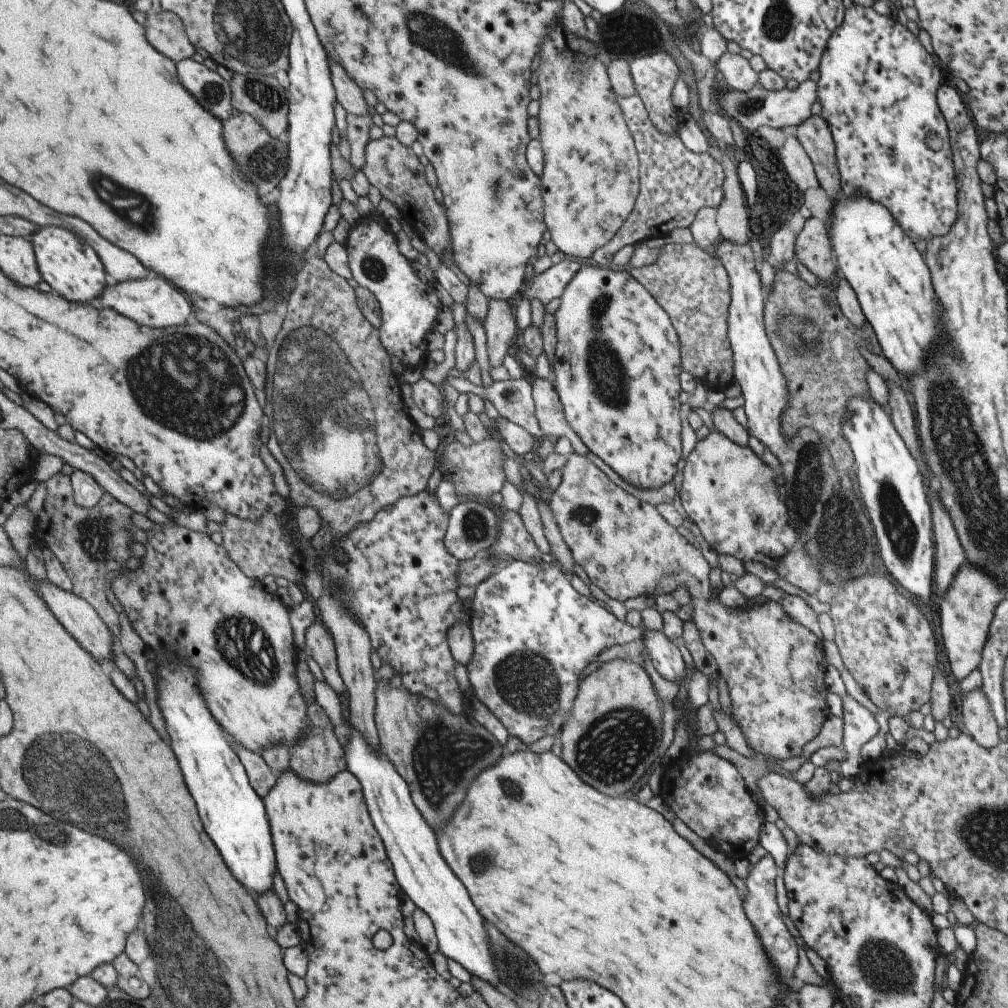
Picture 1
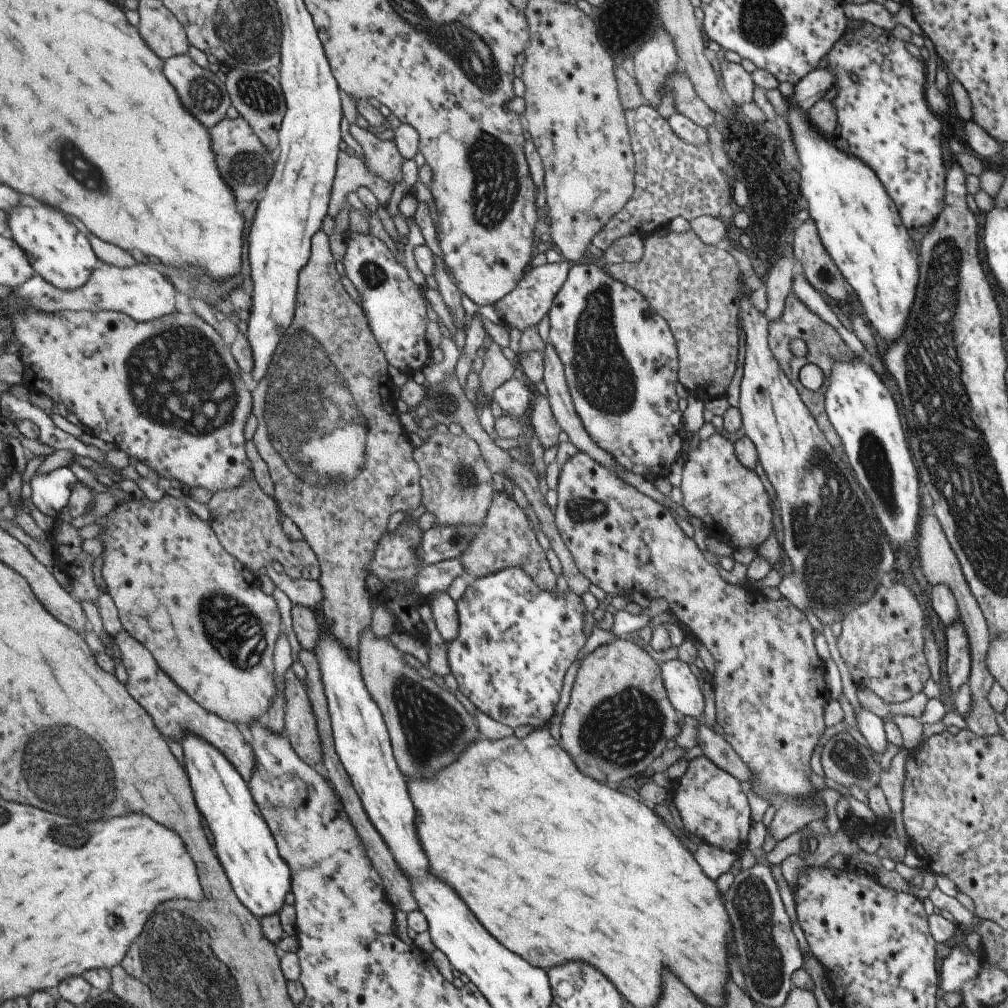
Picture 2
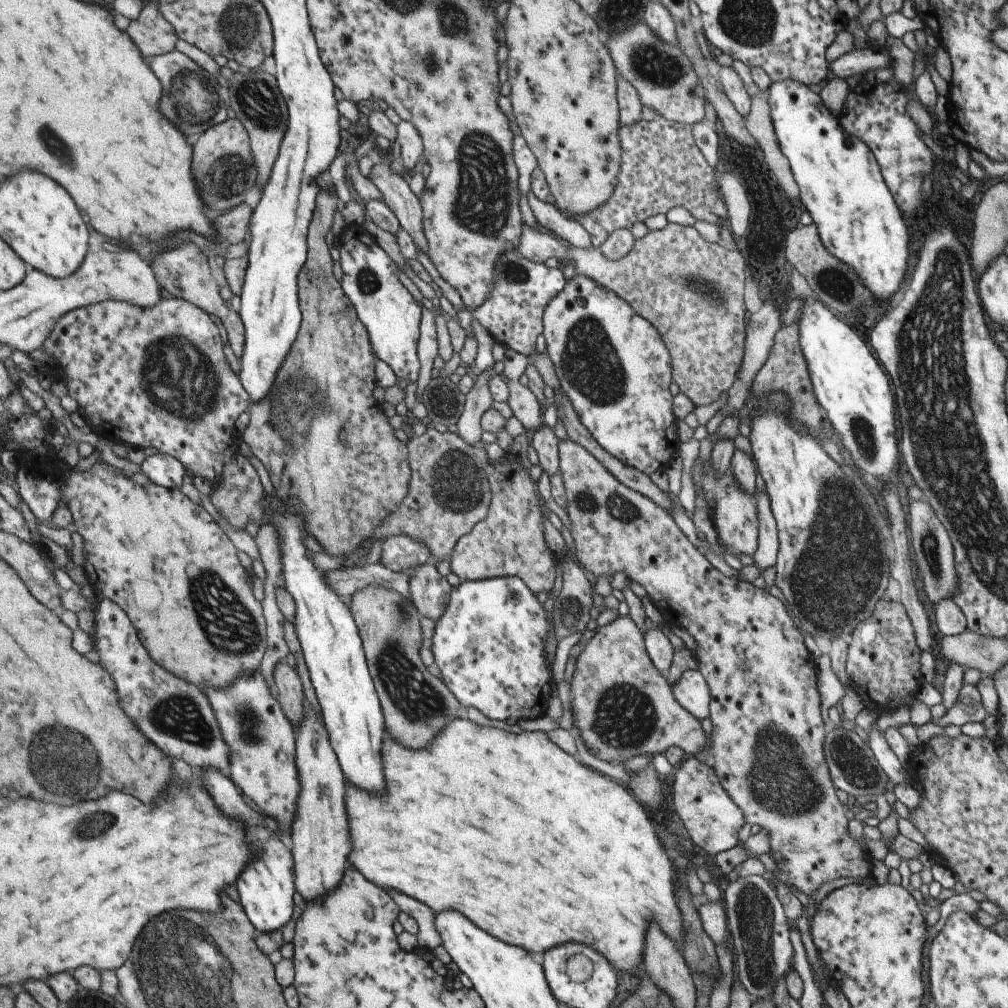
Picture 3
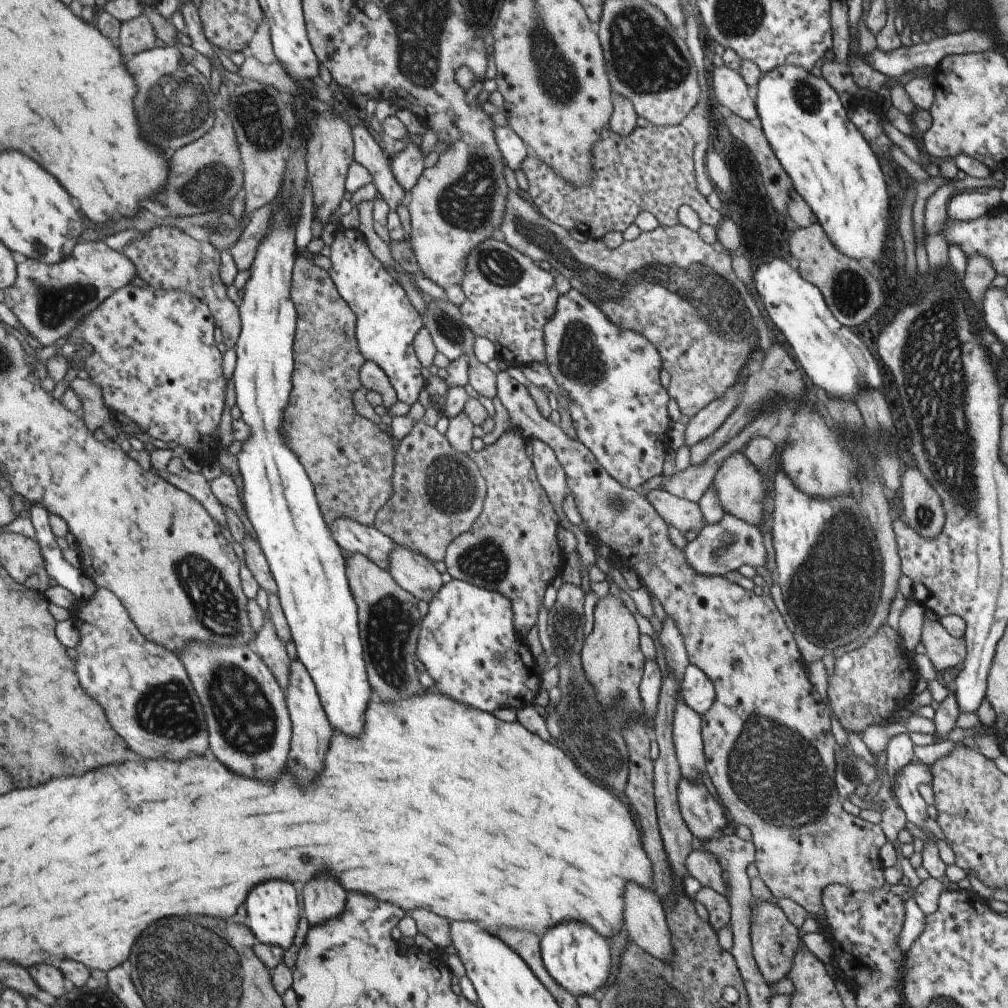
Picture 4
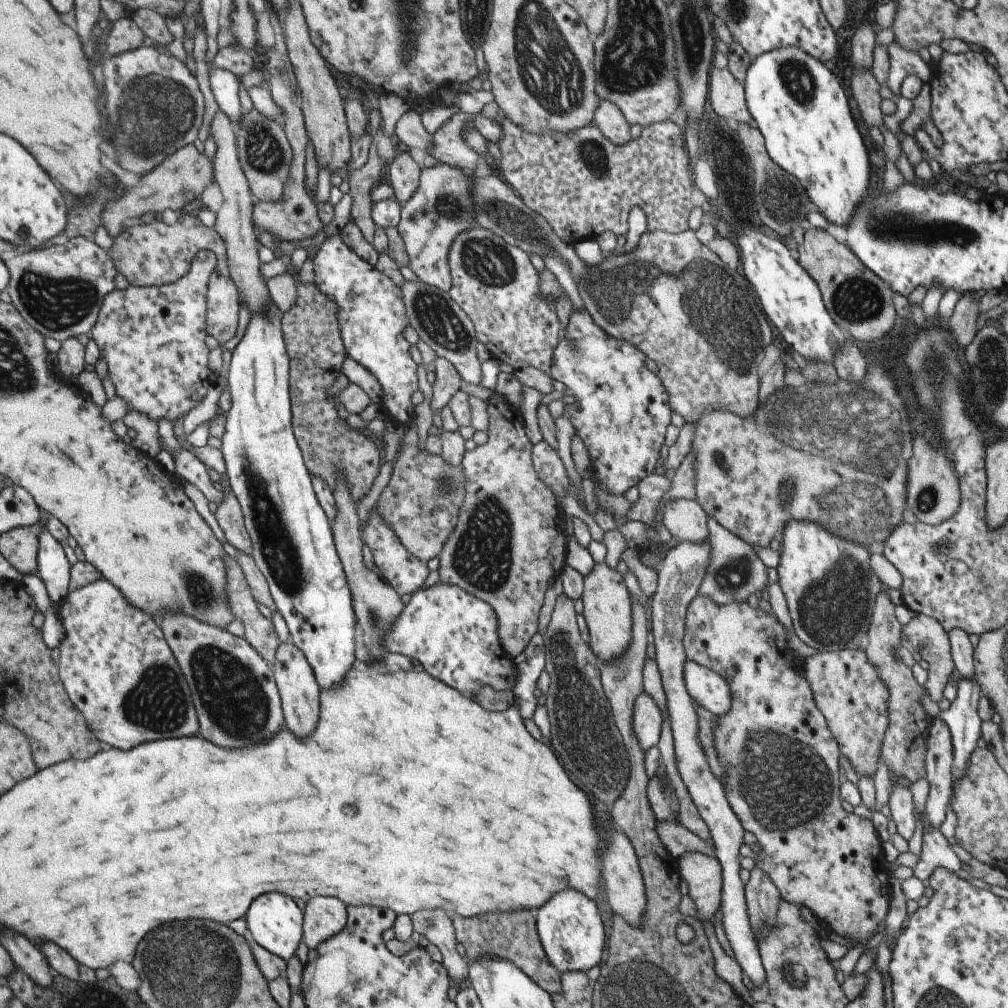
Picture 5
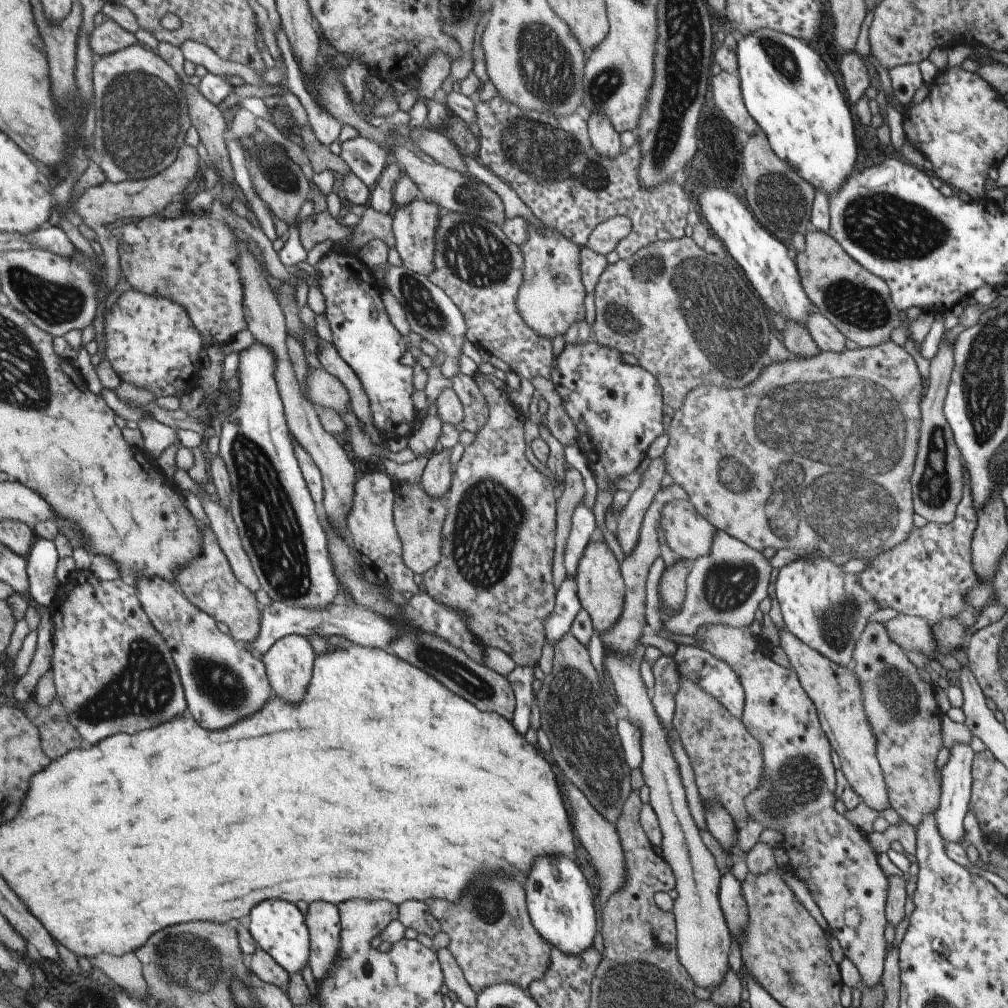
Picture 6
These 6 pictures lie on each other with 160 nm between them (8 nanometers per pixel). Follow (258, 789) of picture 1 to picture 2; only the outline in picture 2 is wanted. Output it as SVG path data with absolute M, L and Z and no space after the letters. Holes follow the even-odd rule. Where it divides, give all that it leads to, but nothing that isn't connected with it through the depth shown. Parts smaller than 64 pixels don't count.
M121 630L113 636L119 651L121 652L122 665L127 673L127 689L129 696L151 716L157 730L171 740L181 738L183 734L194 734L204 741L212 744L221 754L235 767L241 778L247 783L251 778L254 767L254 754L252 748L245 741L241 732L233 723L228 723L216 714L207 712L199 703L190 700L185 694L158 666L154 658L125 631Z

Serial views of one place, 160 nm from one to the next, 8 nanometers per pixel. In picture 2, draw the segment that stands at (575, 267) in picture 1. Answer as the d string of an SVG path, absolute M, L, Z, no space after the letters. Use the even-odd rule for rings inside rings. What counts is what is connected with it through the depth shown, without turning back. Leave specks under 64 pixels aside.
M565 259L557 263L545 263L539 266L529 266L523 276L517 281L515 288L500 298L493 305L503 312L504 325L517 328L520 332L527 326L537 325L551 306L553 298L563 282L565 282L571 264Z

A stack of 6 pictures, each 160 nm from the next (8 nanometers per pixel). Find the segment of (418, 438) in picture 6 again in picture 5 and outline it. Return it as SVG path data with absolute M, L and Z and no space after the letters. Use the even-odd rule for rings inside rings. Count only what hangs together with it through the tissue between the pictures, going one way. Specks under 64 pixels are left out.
M436 357L433 361L435 379L432 383L432 397L430 401L431 411L437 410L448 404L452 394L459 389L460 376L453 365L443 357Z

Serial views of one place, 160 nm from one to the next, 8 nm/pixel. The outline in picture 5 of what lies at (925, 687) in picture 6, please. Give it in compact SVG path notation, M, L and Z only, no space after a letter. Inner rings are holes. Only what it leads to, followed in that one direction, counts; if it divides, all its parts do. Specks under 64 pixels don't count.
M881 585L875 597L874 607L868 626L867 646L864 648L867 660L876 668L878 677L884 682L888 690L888 725L884 732L880 748L881 758L887 770L897 776L905 776L910 784L919 778L925 777L924 752L926 751L926 738L931 724L929 716L919 707L917 700L926 694L924 687L916 684L911 675L910 668L895 662L891 650L900 643L900 627L894 615L894 604L887 592L888 586Z

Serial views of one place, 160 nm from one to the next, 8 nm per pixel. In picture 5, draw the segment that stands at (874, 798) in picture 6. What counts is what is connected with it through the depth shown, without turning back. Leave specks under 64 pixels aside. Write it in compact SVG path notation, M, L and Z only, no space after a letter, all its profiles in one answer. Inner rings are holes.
M857 646L838 651L821 651L802 659L805 680L809 683L815 706L825 719L829 732L838 744L838 749L852 764L856 774L872 777L880 756L880 748L888 725L888 690L878 677L876 668L867 660L864 649Z

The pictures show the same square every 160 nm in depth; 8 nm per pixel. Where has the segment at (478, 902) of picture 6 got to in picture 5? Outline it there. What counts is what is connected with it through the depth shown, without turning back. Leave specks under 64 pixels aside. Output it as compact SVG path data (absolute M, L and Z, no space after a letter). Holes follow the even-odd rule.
M535 912L491 913L467 918L451 915L450 918L456 942L466 950L467 963L481 957L501 957L511 961L550 995L560 992L560 972L547 960L540 945L535 926Z

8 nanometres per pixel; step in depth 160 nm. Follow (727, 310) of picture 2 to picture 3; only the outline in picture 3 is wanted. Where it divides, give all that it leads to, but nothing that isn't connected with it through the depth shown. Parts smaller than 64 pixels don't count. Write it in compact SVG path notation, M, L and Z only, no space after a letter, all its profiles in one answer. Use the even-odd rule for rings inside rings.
M521 224L521 234L514 248L526 260L543 263L554 257L559 264L573 266L575 275L587 276L597 282L603 290L609 290L617 298L627 302L627 306L643 320L647 320L659 334L670 358L671 380L679 388L679 393L689 399L693 406L705 406L715 402L733 384L743 357L745 326L743 322L745 306L743 288L746 263L737 250L724 250L716 243L701 239L693 226L665 224L659 231L648 231L643 238L634 240L631 250L618 260L606 258L598 247L575 248L562 241L555 234L539 232Z

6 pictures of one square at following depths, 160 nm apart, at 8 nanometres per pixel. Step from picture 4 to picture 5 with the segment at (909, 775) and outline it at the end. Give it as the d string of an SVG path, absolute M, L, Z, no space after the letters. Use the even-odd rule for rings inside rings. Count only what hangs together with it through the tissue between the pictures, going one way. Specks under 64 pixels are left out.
M923 813L919 818L923 820L921 850L915 868L912 868L912 876L923 882L937 867L957 872L961 861L953 853L941 831L928 825L928 818Z

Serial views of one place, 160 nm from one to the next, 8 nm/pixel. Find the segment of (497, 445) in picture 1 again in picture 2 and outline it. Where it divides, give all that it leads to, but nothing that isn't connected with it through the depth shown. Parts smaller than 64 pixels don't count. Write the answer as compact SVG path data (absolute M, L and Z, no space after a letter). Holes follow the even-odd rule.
M433 429L423 434L421 445L413 451L414 461L418 466L419 484L421 489L420 504L425 506L427 512L435 515L434 525L475 525L483 520L487 509L490 507L494 495L492 472L488 469L486 462L480 455L477 443L467 435L453 435L449 432L438 433Z

